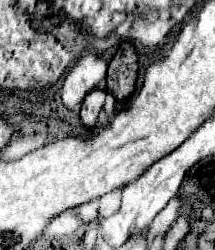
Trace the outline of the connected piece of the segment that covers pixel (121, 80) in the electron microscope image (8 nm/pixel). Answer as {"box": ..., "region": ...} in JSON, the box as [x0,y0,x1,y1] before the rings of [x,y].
{"box":[107,42,137,100],"region":[[[123,42],[107,70],[107,92],[115,100],[127,100],[137,82],[137,54],[129,42]]]}

